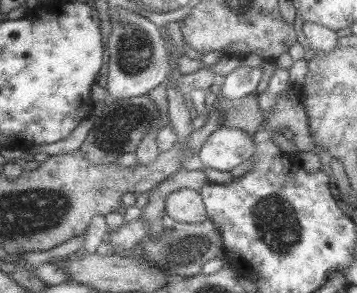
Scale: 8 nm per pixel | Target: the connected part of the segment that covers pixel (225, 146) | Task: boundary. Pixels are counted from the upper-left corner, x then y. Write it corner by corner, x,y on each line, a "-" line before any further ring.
219,126
199,148
196,156
204,165
217,171
229,171
254,152
252,137
233,126

